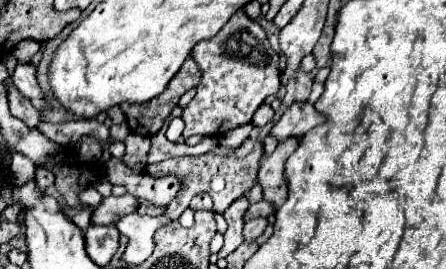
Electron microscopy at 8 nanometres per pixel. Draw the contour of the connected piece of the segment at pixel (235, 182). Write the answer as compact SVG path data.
M248 139L238 149L226 149L226 147L216 145L210 153L200 155L200 157L172 157L172 159L168 159L164 163L148 165L148 173L156 175L156 177L160 177L160 175L176 175L178 179L182 179L184 187L174 197L174 205L168 205L166 213L164 213L172 221L178 221L182 211L188 207L190 199L194 195L198 195L198 193L208 193L214 199L214 209L218 213L224 213L236 199L246 195L246 191L250 191L252 185L256 183L256 175L258 175L262 155L264 155L262 143L254 141L254 139Z

